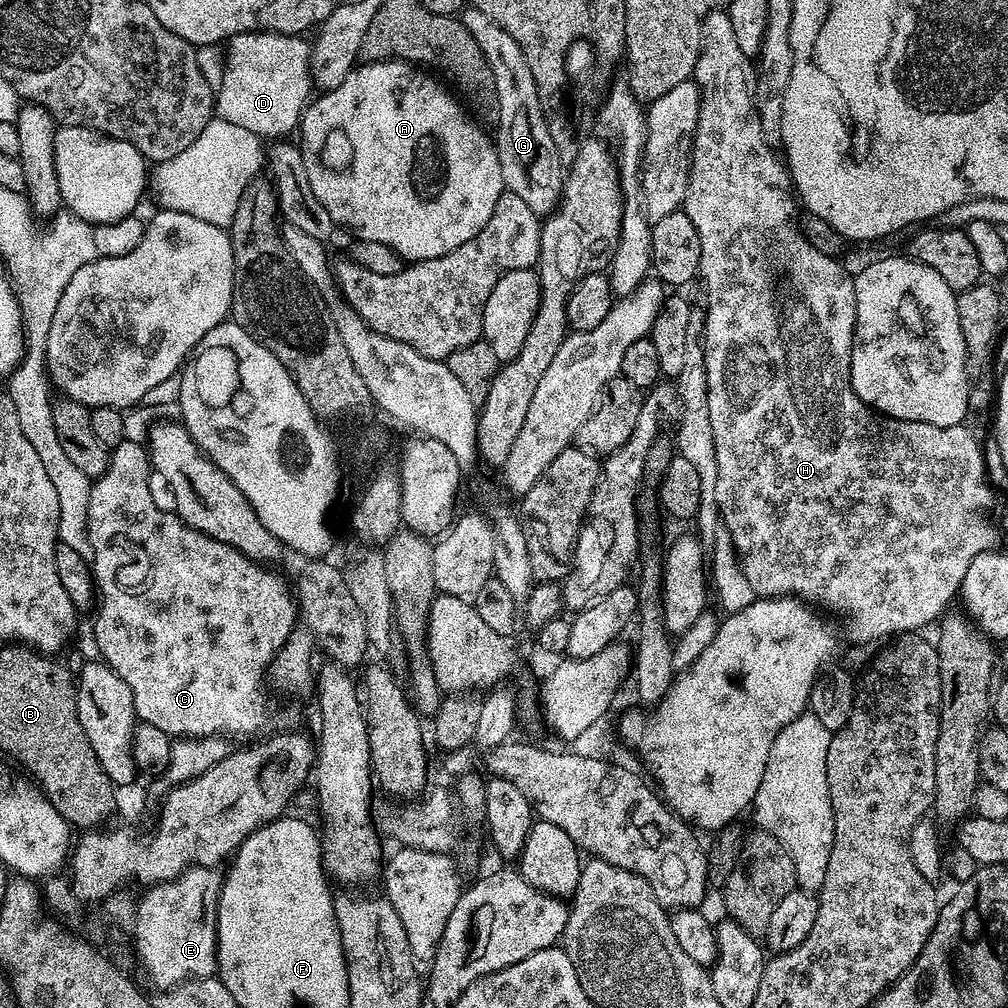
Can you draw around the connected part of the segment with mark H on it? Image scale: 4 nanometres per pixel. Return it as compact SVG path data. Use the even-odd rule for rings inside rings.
M717 10L715 12L709 12L707 18L704 20L704 42L700 46L700 57L696 63L696 71L694 73L694 83L700 90L700 113L698 114L698 122L696 123L696 134L692 138L692 151L688 165L688 191L682 200L682 211L688 215L690 222L694 222L694 226L698 230L698 242L700 243L700 270L698 276L701 281L704 279L704 288L708 291L703 347L710 423L711 429L713 430L715 461L718 462L718 482L715 484L715 497L717 498L717 506L720 511L720 523L726 531L729 532L729 539L732 540L733 546L736 549L740 569L744 572L747 582L750 582L750 587L757 597L771 598L774 596L793 595L807 602L809 605L819 606L825 613L833 612L833 614L844 623L844 628L848 631L849 638L856 644L868 644L871 640L885 639L884 641L887 641L897 634L912 634L917 630L924 630L920 628L926 627L928 620L933 619L932 621L935 621L937 617L951 605L948 603L950 603L952 599L954 601L957 599L962 578L966 578L966 570L970 570L970 562L974 562L974 558L978 558L978 554L991 552L997 547L997 525L993 523L993 521L992 525L991 522L984 517L984 511L992 504L994 489L989 481L988 473L984 471L984 449L981 441L976 440L974 434L970 434L970 430L968 430L964 424L955 424L954 426L946 426L943 428L942 426L930 426L930 422L896 420L892 416L881 416L876 409L870 407L866 402L862 402L862 398L858 398L858 394L854 394L854 386L850 382L850 358L852 357L852 343L854 342L854 330L856 329L856 299L854 298L854 286L856 282L850 275L850 272L848 276L847 270L839 264L841 261L837 259L837 257L822 254L817 248L810 246L810 242L806 240L804 233L800 231L798 211L796 212L796 204L798 208L798 196L794 191L792 173L788 171L787 163L778 155L777 149L766 142L763 130L758 126L753 127L754 84L752 79L754 76L754 68L753 65L751 68L748 64L751 64L750 58L746 54L742 54L742 50L738 46L734 29L730 27L730 18L728 17L727 11ZM751 124L753 132L748 132L748 127L750 127Z

